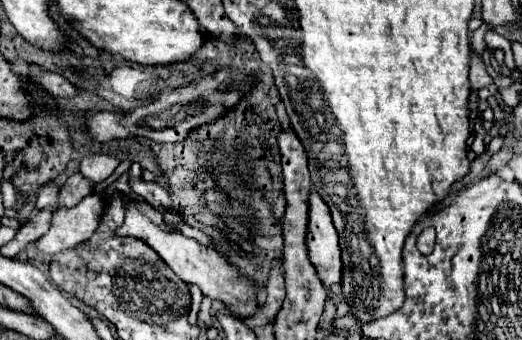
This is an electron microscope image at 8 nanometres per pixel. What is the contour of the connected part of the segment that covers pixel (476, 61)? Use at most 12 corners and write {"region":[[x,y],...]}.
{"region":[[472,50],[472,92],[492,84],[482,56]]}

